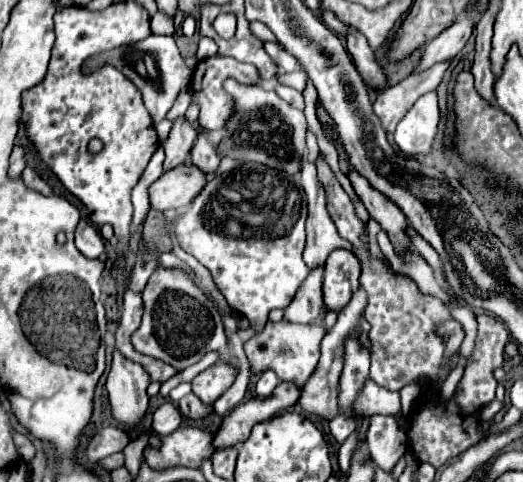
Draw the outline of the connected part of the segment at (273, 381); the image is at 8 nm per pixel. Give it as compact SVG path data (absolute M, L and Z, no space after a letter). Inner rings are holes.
M266 371L266 373L260 375L260 379L258 379L258 383L256 383L256 393L258 393L260 397L268 397L278 383L280 383L280 379L276 377L276 373L274 373L274 371Z

